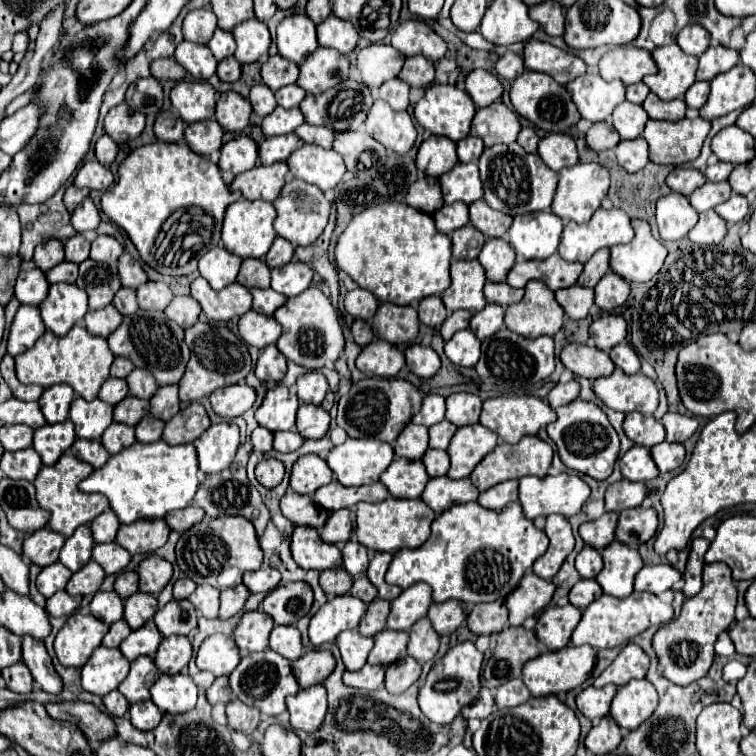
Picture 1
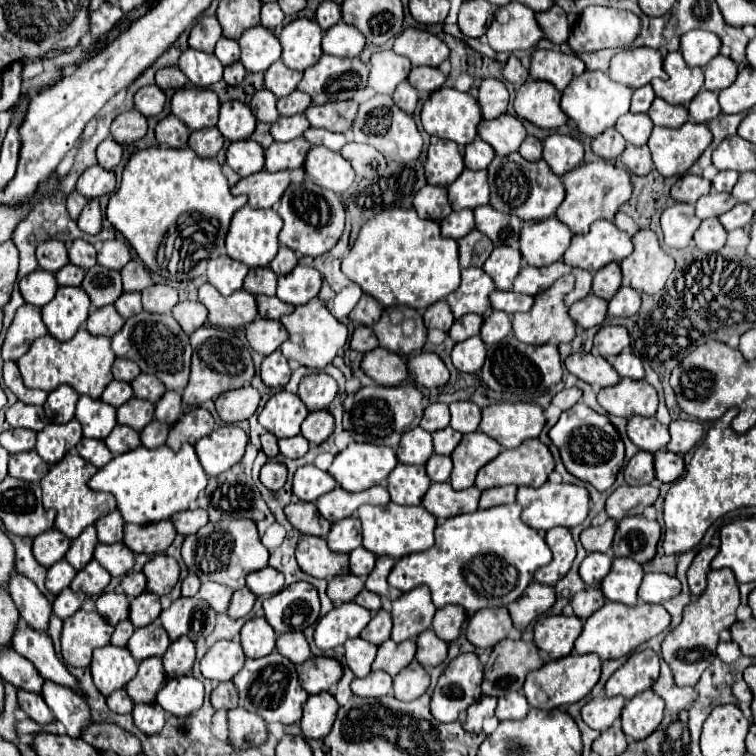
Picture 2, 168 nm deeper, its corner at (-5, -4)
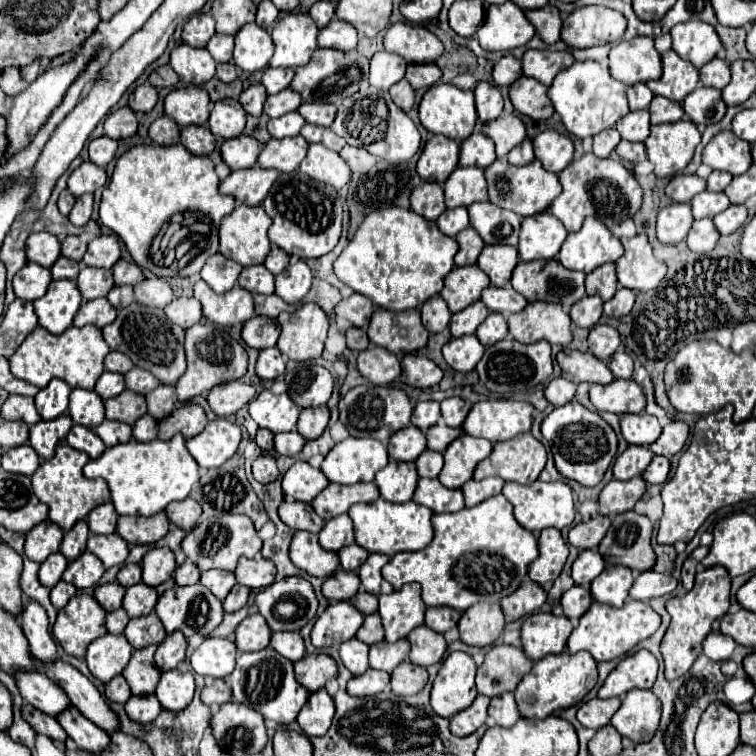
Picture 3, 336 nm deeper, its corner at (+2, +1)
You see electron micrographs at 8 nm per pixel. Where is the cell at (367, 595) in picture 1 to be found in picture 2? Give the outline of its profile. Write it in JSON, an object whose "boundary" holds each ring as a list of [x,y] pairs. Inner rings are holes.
{"boundary":[[[363,589],[363,591],[357,595],[355,601],[357,601],[361,607],[369,609],[371,613],[377,613],[377,611],[381,609],[381,599],[379,599],[379,595],[373,593],[373,591],[367,591],[367,589]]]}

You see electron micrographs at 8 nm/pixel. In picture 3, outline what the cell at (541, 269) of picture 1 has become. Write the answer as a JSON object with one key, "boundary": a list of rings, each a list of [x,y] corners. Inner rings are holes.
{"boundary":[[[549,260],[547,262],[520,262],[514,268],[512,274],[512,288],[516,292],[520,292],[528,302],[558,302],[564,306],[564,310],[568,312],[570,306],[578,300],[584,298],[586,290],[584,290],[584,272],[574,272],[564,268],[560,262]]]}

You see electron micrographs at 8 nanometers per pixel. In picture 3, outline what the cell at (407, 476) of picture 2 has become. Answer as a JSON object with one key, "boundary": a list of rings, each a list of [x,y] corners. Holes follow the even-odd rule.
{"boundary":[[[390,460],[386,468],[382,468],[374,478],[380,496],[388,502],[408,502],[418,484],[418,472],[414,462],[398,462]]]}

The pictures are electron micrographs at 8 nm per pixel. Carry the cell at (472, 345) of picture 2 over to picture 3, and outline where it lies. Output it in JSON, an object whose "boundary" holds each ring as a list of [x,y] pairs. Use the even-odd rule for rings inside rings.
{"boundary":[[[470,334],[470,336],[452,338],[442,348],[442,354],[448,366],[454,368],[456,372],[472,372],[484,354],[484,346],[474,334]]]}

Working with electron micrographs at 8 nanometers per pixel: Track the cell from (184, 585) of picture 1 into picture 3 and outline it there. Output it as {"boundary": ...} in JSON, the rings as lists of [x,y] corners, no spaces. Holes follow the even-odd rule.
{"boundary":[[[186,560],[182,566],[178,566],[174,580],[178,586],[188,586],[188,584],[196,584],[200,580],[200,570],[198,566],[194,566],[194,562]]]}

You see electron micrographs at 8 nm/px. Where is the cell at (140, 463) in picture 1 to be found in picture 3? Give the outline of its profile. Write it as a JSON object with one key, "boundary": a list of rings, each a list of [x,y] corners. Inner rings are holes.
{"boundary":[[[176,434],[166,442],[156,438],[152,442],[130,440],[126,444],[116,444],[106,448],[96,460],[90,460],[84,466],[84,476],[106,480],[120,516],[154,516],[170,502],[188,498],[192,486],[200,480],[198,464],[186,450],[184,442],[184,436]]]}

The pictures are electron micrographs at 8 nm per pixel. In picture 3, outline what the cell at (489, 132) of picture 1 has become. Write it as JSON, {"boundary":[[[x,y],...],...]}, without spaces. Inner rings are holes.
{"boundary":[[[500,116],[482,126],[482,132],[496,144],[498,158],[504,158],[514,146],[526,138],[526,126],[518,116]]]}

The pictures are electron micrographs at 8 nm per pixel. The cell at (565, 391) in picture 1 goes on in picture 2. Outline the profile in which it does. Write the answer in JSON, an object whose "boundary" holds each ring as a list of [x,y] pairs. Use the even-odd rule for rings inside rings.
{"boundary":[[[571,387],[571,389],[563,389],[553,397],[553,405],[557,405],[559,409],[571,409],[577,401],[581,399],[581,389],[579,387]]]}

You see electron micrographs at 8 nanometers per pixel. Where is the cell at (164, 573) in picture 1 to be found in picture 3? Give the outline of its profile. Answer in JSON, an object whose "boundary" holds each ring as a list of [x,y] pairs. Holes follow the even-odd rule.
{"boundary":[[[152,548],[146,552],[144,560],[142,560],[142,580],[148,586],[158,586],[162,582],[166,582],[168,578],[172,578],[174,570],[176,570],[176,560],[170,548]]]}

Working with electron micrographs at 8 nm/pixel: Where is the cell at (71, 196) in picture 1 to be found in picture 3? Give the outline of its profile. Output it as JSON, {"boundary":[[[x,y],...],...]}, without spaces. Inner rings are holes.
{"boundary":[[[70,190],[60,192],[60,198],[58,198],[60,214],[62,214],[62,216],[68,216],[68,214],[70,214],[70,210],[72,210],[72,206],[74,206],[74,202],[76,202],[76,198],[70,194]]]}

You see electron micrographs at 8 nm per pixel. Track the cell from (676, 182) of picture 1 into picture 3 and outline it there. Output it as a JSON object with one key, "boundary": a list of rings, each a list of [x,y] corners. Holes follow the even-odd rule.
{"boundary":[[[678,174],[666,186],[666,196],[672,198],[674,202],[690,202],[702,190],[706,190],[706,180],[704,178]]]}

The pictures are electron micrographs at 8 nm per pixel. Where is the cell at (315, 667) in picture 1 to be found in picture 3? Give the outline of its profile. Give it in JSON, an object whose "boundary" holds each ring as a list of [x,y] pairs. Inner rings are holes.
{"boundary":[[[308,654],[302,660],[294,662],[294,674],[296,680],[308,690],[314,692],[322,688],[328,680],[338,676],[338,668],[334,658],[328,654]]]}

